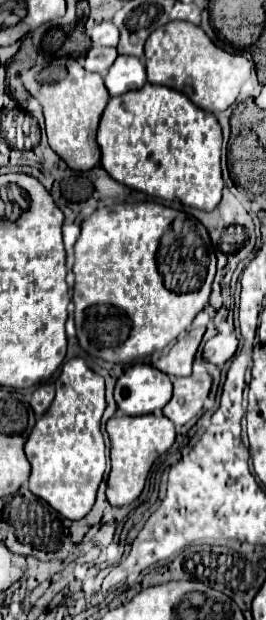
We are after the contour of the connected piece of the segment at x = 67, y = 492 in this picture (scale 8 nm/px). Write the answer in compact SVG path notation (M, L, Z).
M73 357L63 365L55 385L57 395L49 411L37 419L25 443L25 455L31 463L29 491L45 499L63 517L77 521L91 511L105 473L105 443L101 435L105 379L91 371L81 357Z

